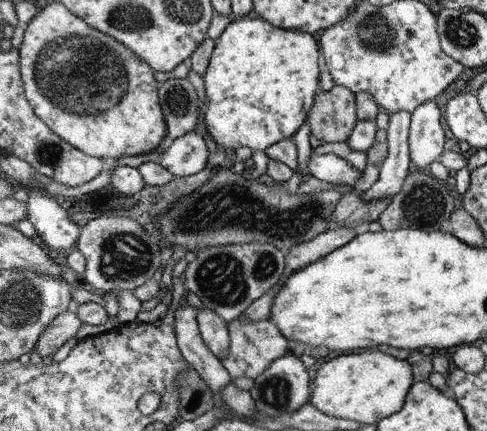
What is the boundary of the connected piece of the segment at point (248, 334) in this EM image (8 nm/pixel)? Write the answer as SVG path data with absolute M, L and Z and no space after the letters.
M234 319L227 327L229 328L229 351L228 357L222 359L222 366L228 371L231 380L244 376L246 378L259 377L276 359L288 353L288 343L284 335L276 329L272 321L263 320L256 323Z

